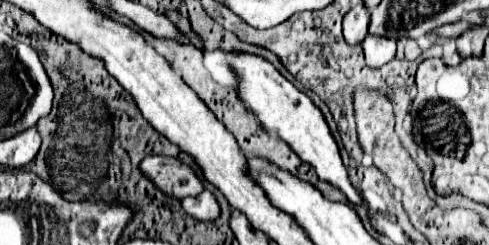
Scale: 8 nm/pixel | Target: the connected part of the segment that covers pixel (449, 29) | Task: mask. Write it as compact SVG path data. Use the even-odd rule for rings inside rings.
M460 19L460 21L456 21L456 23L452 23L452 25L442 25L440 29L434 29L430 35L440 35L440 37L452 37L452 39L456 39L456 37L460 37L466 29L470 29L470 23L464 21L464 19Z

